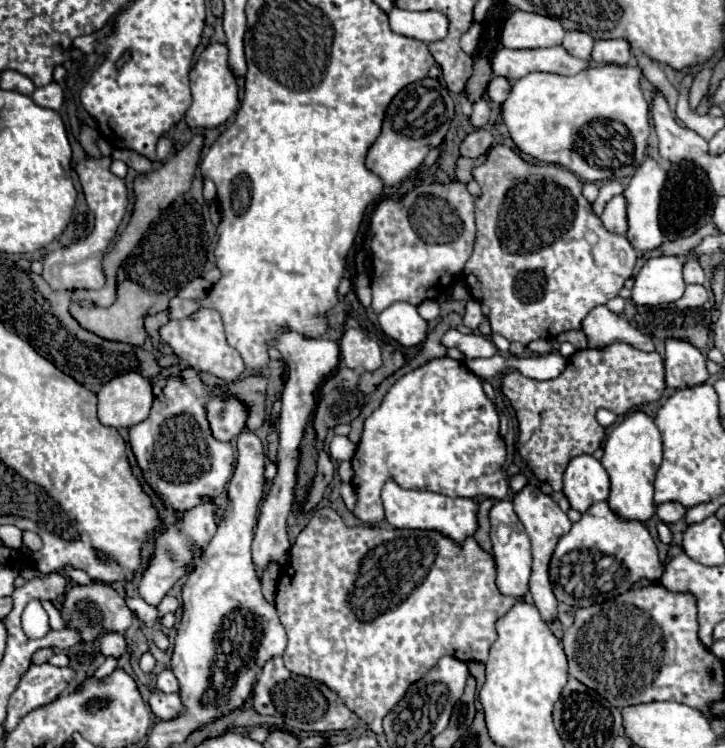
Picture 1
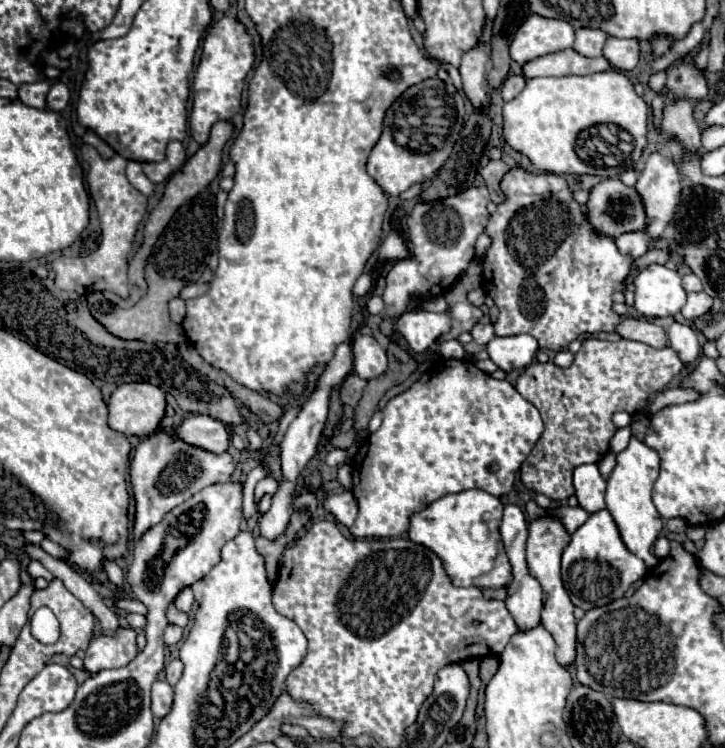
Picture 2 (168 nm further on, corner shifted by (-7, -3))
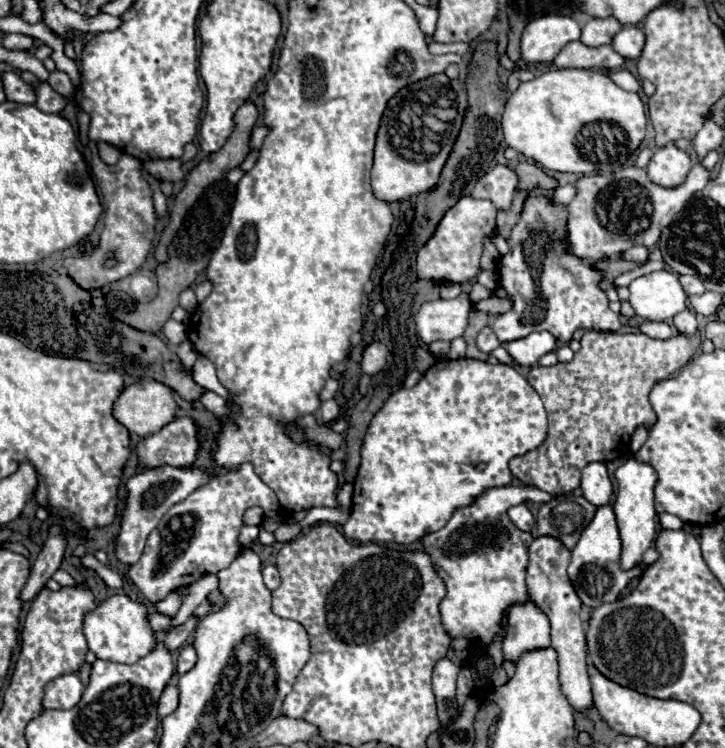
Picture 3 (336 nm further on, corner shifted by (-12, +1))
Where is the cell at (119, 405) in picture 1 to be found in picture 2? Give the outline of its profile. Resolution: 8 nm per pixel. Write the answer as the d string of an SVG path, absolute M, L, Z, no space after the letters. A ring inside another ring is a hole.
M151 383L119 385L109 399L109 427L125 437L151 435L165 417L165 393Z

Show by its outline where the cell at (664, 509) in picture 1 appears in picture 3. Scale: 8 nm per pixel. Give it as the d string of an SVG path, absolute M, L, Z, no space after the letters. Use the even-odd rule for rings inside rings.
M660 513L658 517L660 517L660 525L662 525L664 529L682 529L682 527L684 527L682 519L680 519L680 517L676 517L676 515L670 515L670 513Z

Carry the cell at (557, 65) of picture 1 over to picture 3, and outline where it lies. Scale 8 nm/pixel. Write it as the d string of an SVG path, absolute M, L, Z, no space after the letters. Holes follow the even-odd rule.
M580 41L568 43L552 61L556 69L568 67L584 67L584 69L618 69L624 63L610 45L604 47L586 47Z

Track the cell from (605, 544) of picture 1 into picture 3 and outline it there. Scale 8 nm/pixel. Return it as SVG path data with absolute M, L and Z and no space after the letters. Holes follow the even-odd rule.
M602 505L602 507L598 507L590 525L582 531L580 541L572 549L572 561L568 565L568 577L574 585L580 601L584 605L588 605L590 609L616 601L620 591L630 583L630 579L642 575L642 565L636 565L628 571L624 571L620 567L620 549L622 549L622 543L620 543L614 509L611 505Z

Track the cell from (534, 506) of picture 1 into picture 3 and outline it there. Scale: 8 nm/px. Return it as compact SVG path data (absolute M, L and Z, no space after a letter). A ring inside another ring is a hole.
M542 535L536 537L528 547L528 597L548 615L552 625L552 647L558 653L560 663L560 683L562 691L568 695L568 701L576 711L584 711L592 705L592 691L588 679L588 661L586 661L586 637L584 623L580 621L580 599L566 575L570 563L570 549L556 537Z

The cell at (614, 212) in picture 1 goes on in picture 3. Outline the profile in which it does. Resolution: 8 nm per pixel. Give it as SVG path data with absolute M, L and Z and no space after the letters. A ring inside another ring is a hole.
M634 245L634 247L630 247L630 249L624 251L624 259L644 263L644 261L648 259L648 247L644 247L644 245Z

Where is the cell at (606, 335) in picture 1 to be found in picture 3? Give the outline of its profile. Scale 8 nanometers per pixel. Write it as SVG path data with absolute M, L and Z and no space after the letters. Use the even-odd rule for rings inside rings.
M642 321L642 325L638 329L652 339L670 339L674 335L674 331L668 323L658 323L658 321Z

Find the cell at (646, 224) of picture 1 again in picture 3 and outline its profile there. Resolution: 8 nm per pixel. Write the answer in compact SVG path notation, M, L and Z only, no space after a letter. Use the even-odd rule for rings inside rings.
M666 145L656 149L648 163L648 179L660 187L678 187L686 181L692 161L686 151L680 151L676 145Z

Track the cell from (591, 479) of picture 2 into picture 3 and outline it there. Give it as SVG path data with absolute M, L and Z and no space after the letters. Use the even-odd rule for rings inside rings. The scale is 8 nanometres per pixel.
M588 463L582 469L582 491L584 491L584 497L596 507L610 501L614 489L604 463Z

